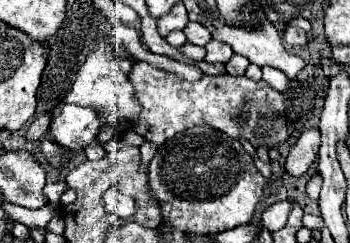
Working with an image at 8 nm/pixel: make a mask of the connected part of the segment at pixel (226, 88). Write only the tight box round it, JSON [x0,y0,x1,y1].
[128,62,288,148]

